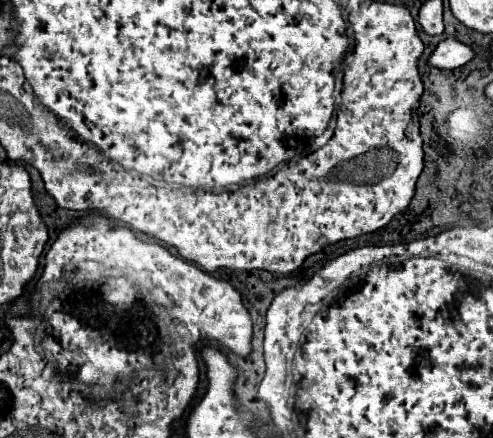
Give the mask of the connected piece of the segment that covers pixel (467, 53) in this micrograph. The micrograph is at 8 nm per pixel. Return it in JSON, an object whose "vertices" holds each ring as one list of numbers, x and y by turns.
{"vertices":[[446,38,430,54,428,64,434,68,440,68,440,70,454,70,454,68,464,66,472,58,474,58,474,52,470,46,454,40,454,38]]}

